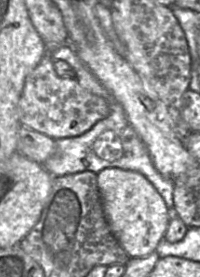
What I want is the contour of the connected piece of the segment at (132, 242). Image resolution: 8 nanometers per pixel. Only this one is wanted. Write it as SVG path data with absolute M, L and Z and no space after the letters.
M106 168L97 174L97 186L109 228L130 258L154 252L164 238L172 215L148 179L136 171Z

